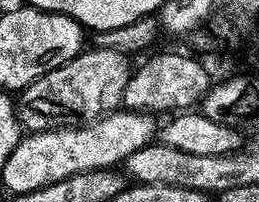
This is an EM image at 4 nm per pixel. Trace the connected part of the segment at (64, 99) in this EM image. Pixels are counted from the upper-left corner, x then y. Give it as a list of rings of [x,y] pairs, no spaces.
[[[91,46],[65,62],[65,66],[49,70],[49,74],[23,89],[23,105],[20,103],[17,108],[20,125],[34,134],[53,128],[94,124],[102,116],[108,116],[122,105],[125,86],[133,71],[133,64],[127,60],[130,60],[128,53]]]

